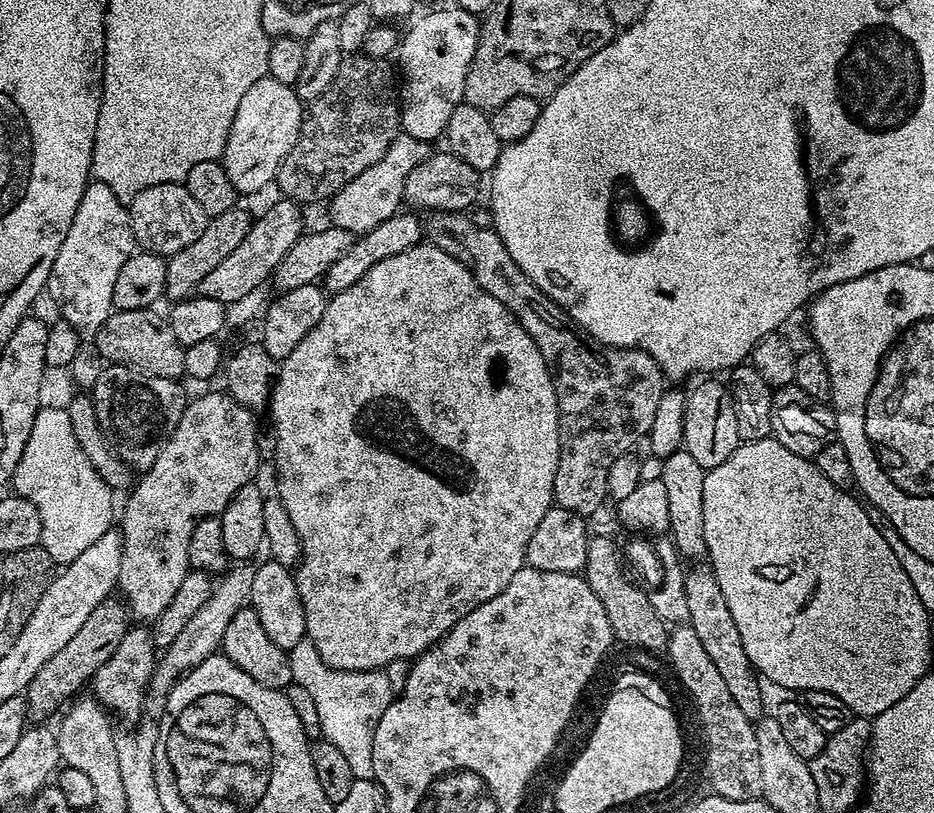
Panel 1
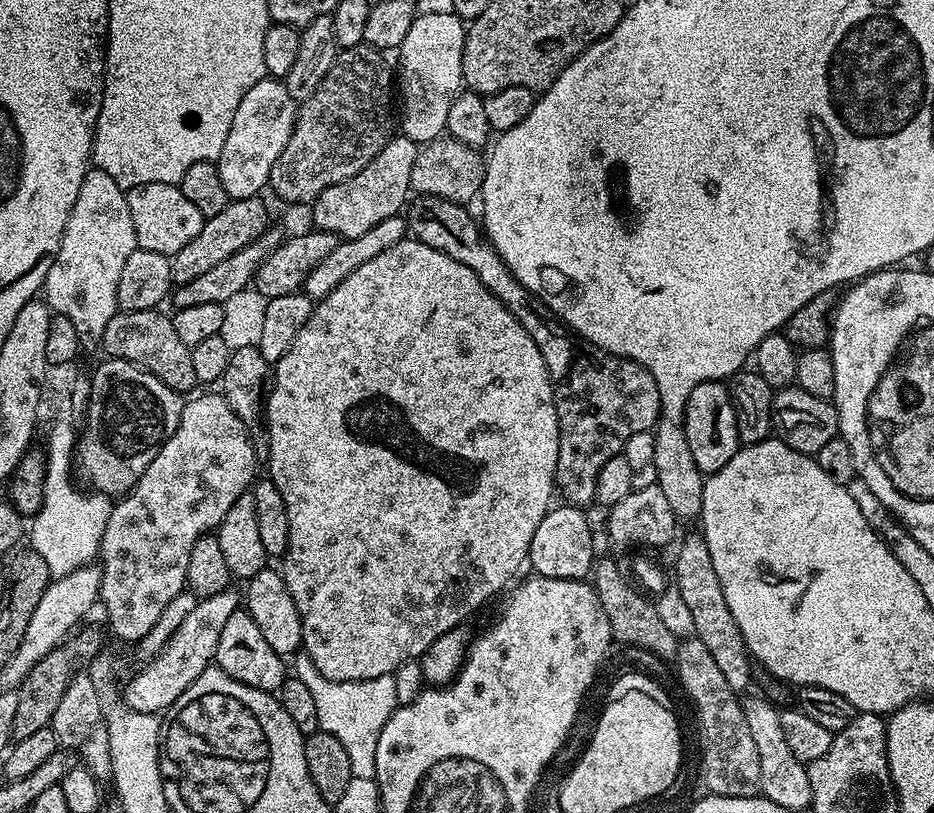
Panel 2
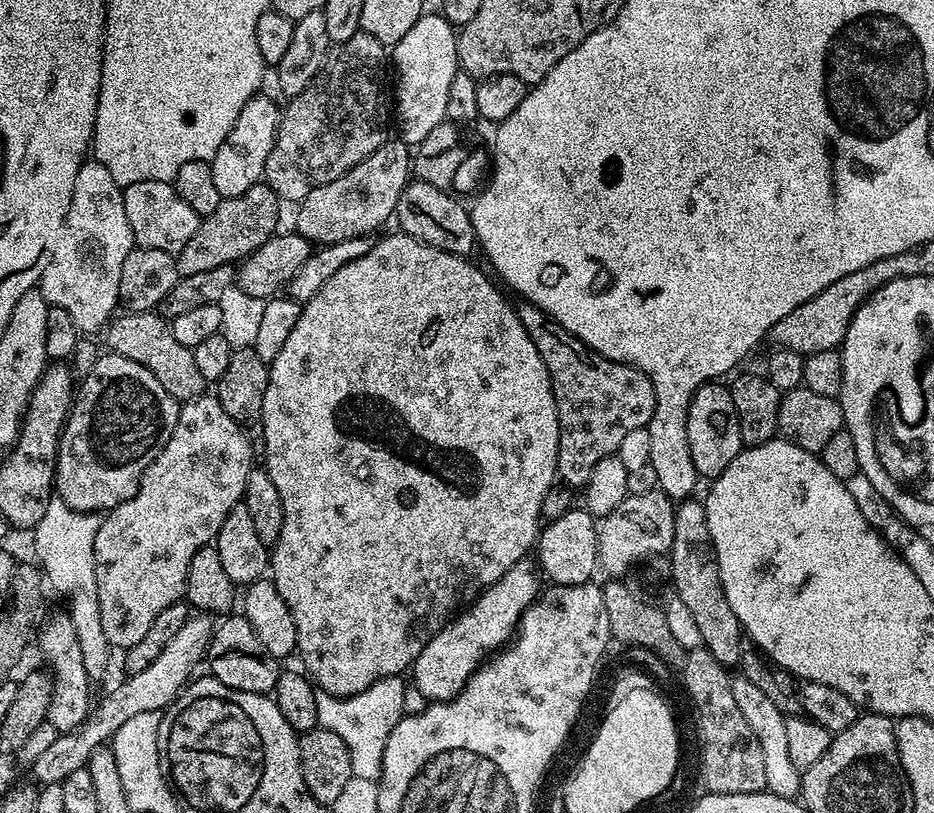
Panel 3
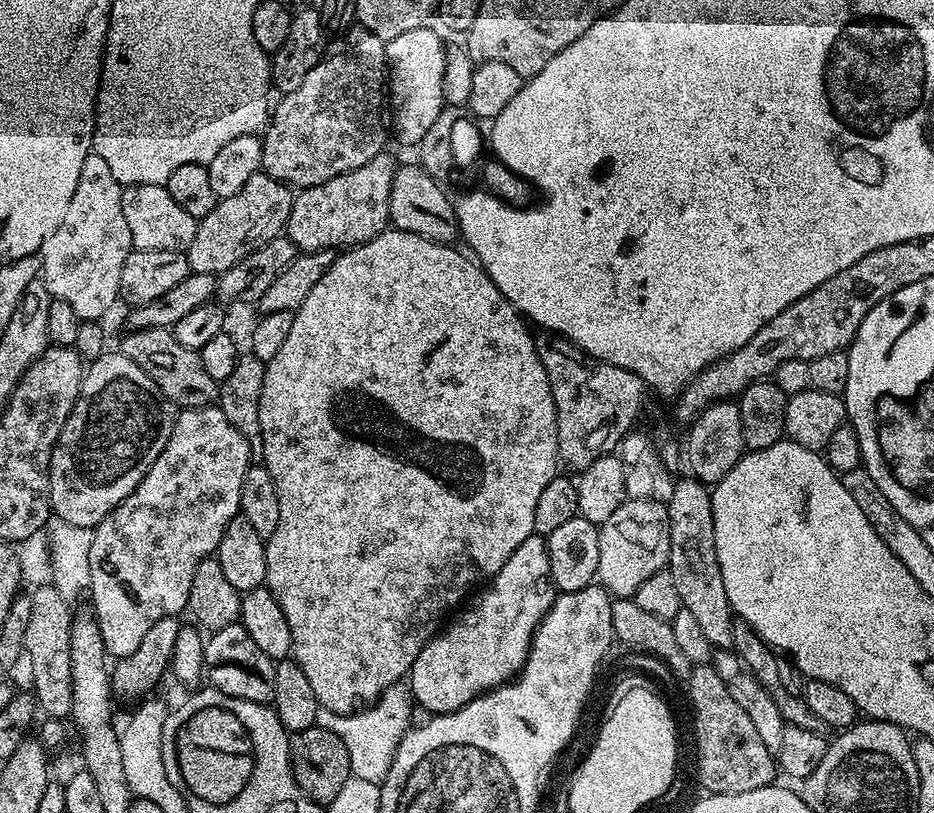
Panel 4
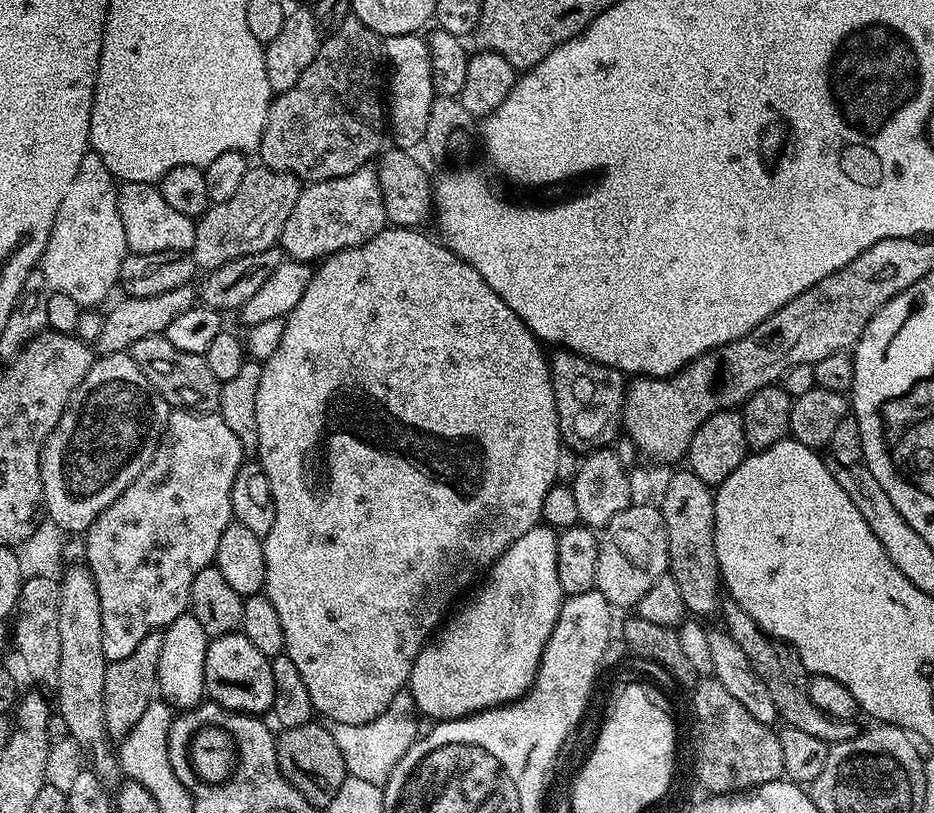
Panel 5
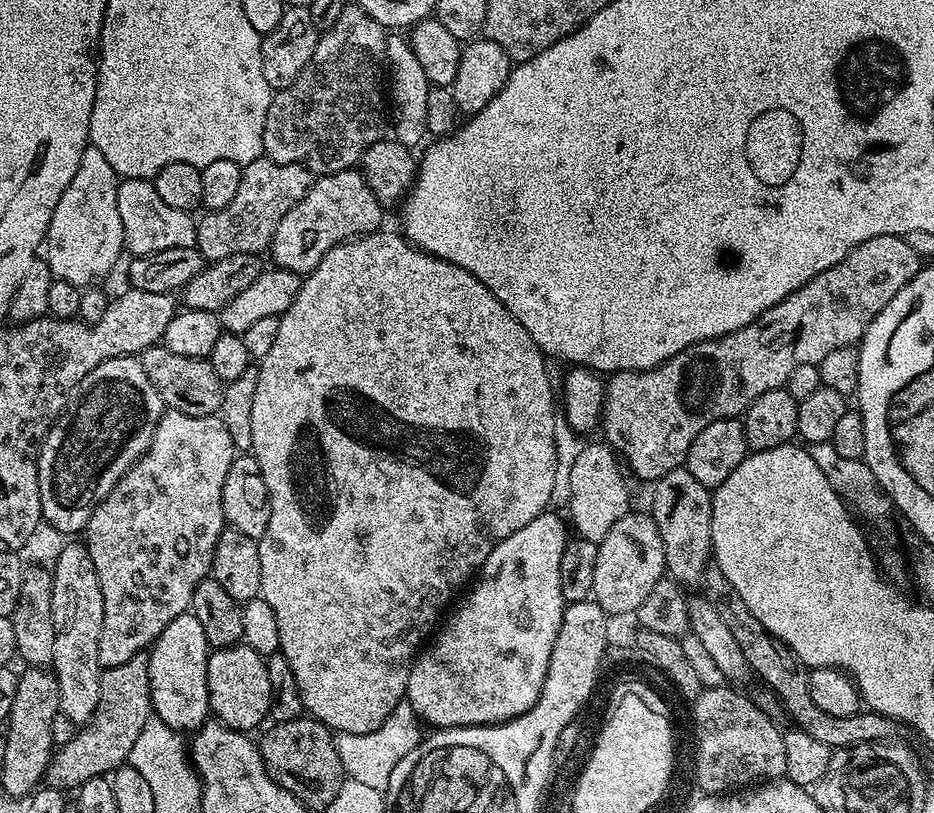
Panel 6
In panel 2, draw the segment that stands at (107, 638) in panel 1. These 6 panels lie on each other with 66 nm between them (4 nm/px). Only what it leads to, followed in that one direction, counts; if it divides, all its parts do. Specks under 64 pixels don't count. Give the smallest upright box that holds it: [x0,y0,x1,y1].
[12,627,104,741]

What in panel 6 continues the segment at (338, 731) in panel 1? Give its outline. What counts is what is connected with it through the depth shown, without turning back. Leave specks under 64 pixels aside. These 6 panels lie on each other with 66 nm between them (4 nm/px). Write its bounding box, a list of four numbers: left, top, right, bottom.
[336,702,422,793]

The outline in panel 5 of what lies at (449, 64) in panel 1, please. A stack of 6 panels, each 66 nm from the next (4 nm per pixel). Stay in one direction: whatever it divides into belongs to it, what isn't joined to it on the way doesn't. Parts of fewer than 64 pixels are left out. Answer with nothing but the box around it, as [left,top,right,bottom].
[382,32,437,150]

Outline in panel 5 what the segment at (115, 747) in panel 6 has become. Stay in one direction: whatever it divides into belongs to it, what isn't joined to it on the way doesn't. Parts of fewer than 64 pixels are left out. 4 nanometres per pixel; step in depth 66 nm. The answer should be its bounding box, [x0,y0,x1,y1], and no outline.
[104,631,163,738]

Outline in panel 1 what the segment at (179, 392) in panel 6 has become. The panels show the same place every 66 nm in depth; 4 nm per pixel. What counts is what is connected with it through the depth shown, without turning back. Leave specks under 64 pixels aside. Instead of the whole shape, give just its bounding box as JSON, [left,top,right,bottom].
[96,308,184,381]

